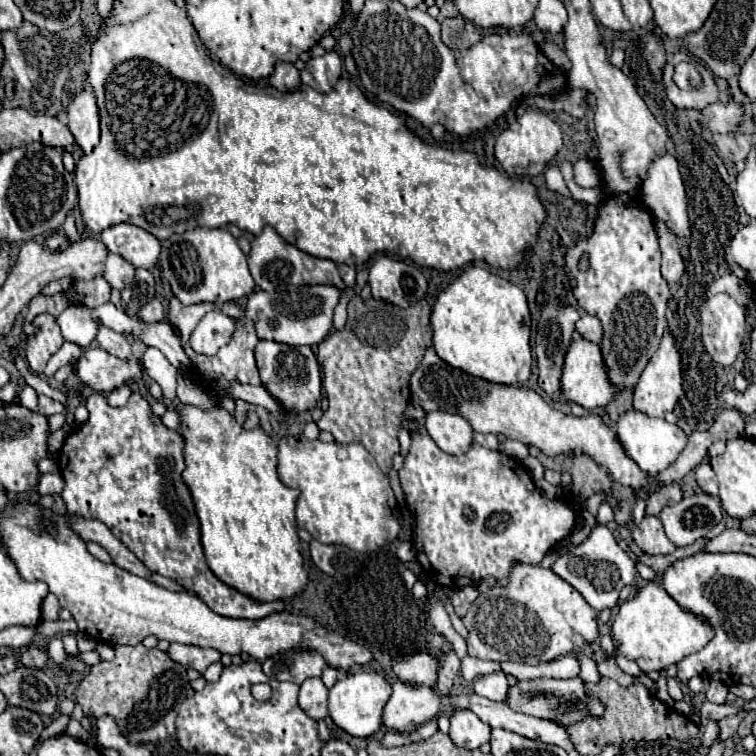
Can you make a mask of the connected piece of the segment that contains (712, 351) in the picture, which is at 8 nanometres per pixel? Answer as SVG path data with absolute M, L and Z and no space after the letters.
M714 294L706 300L706 304L700 310L700 326L702 326L702 342L712 362L718 366L732 366L742 350L742 338L746 334L744 308L738 306L736 300L730 298L728 294Z

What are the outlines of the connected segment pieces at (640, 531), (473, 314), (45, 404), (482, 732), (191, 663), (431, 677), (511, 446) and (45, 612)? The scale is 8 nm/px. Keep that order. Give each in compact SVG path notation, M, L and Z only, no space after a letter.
M644 516L640 524L628 524L628 528L636 546L646 554L672 554L676 550L676 546L664 534L662 522L656 516Z
M468 266L438 294L430 326L436 354L454 368L498 384L522 384L530 378L530 312L524 292L506 278L482 266Z
M40 394L40 396L38 396L38 406L40 406L40 414L44 414L44 416L60 414L60 412L64 412L64 410L66 410L62 402L56 402L56 400L52 400L52 398L44 396L44 394Z
M456 710L450 718L450 738L460 748L480 748L490 740L490 730L472 710Z
M170 644L168 650L170 658L186 668L194 668L198 672L204 672L210 664L220 662L222 654L214 648L198 648L198 646L184 646L184 644Z
M412 654L412 656L402 656L396 660L392 666L394 674L412 684L426 684L426 686L436 686L438 678L438 662L428 654Z
M506 440L504 444L500 444L500 452L510 458L516 458L516 460L524 460L528 456L528 448L520 442L514 442L514 440Z
M48 594L42 602L42 618L44 620L58 620L58 612L60 612L60 604L58 604L56 596Z

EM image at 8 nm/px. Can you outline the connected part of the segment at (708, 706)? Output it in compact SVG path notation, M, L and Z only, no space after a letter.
M704 702L704 704L700 706L700 716L702 716L702 718L708 718L708 720L722 720L722 718L734 716L734 714L738 714L738 712L740 712L740 708L730 706L730 704L718 706L718 704L712 704L712 702Z

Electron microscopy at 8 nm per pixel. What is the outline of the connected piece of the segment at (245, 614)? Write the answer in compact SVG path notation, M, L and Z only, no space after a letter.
M94 392L86 408L90 420L68 436L58 458L66 480L62 498L68 512L104 522L152 572L190 588L220 616L260 620L272 612L284 612L284 600L258 602L226 586L208 568L192 496L180 476L184 470L182 436L162 426L138 392L124 408L112 408L104 394Z

